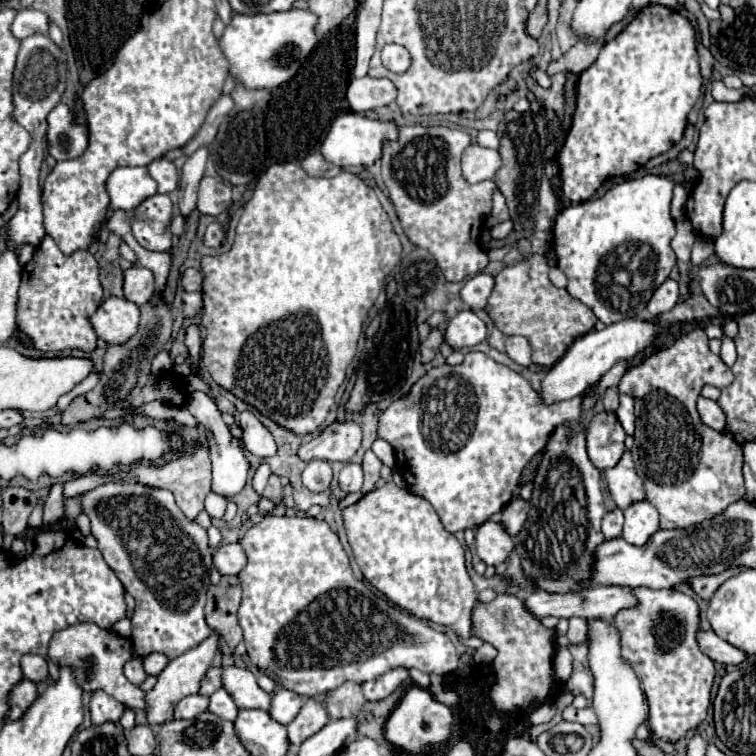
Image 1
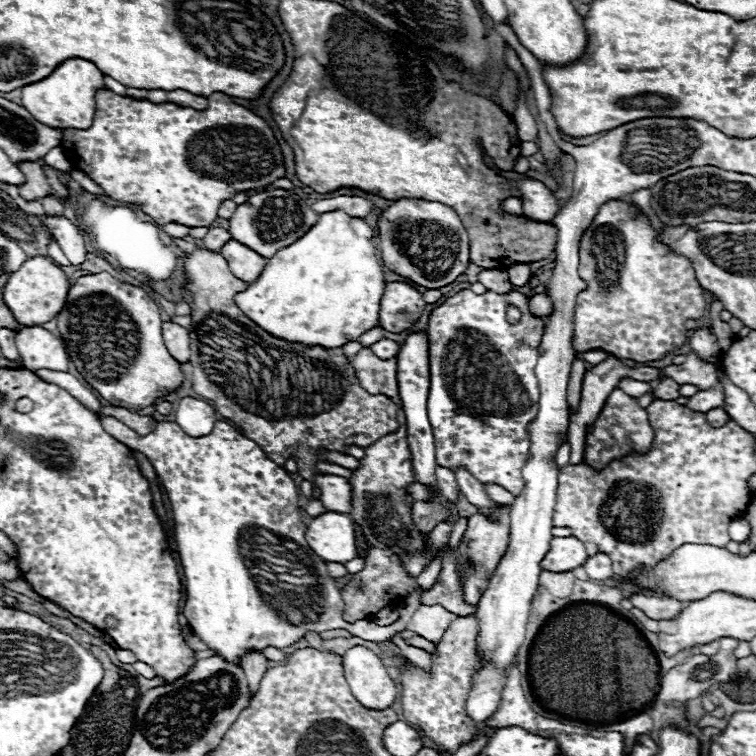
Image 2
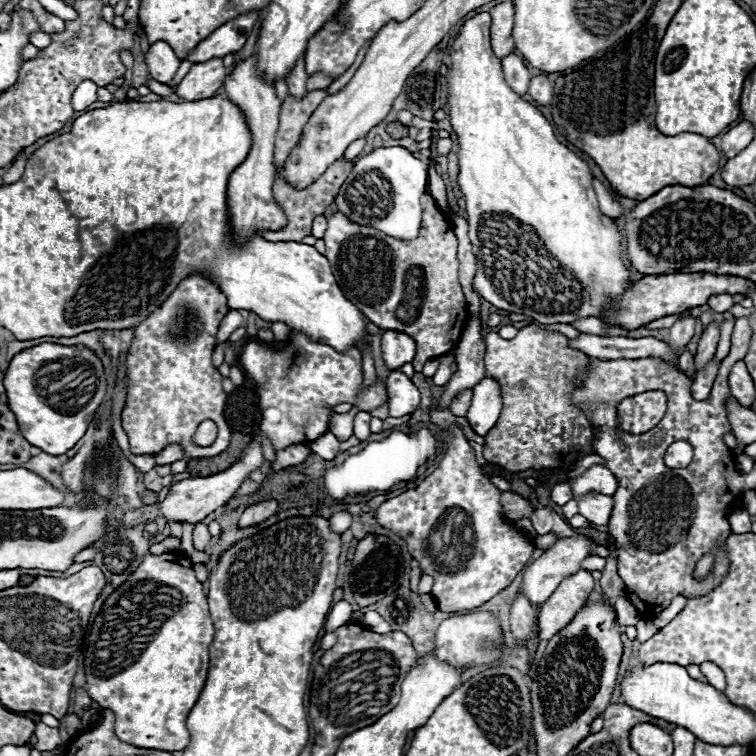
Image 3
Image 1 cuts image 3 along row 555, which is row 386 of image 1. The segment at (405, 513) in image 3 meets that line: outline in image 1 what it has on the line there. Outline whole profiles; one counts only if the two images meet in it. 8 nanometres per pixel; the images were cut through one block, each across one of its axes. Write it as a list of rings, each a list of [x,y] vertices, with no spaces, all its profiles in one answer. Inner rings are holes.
[[[470,352],[458,366],[430,368],[414,382],[406,396],[392,402],[380,414],[378,438],[392,444],[396,466],[408,490],[426,498],[438,512],[444,528],[454,534],[464,528],[478,528],[514,498],[524,466],[546,446],[552,430],[566,420],[578,420],[580,398],[544,404],[540,394],[520,374],[482,352]]]

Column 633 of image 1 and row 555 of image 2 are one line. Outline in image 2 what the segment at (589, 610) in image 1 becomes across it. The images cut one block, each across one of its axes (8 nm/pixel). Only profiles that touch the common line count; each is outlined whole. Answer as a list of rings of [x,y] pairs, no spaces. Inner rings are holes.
[[[606,554],[588,556],[588,560],[584,562],[584,570],[586,570],[586,574],[588,574],[590,580],[598,580],[598,582],[604,582],[604,580],[608,580],[608,578],[614,576],[614,572],[612,572],[612,560]]]

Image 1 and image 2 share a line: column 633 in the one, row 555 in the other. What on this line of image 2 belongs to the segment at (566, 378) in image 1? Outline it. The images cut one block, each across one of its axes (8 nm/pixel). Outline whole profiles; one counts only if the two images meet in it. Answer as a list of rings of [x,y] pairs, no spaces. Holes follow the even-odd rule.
[[[326,512],[308,522],[308,546],[324,562],[346,564],[356,558],[354,522],[340,512]]]

